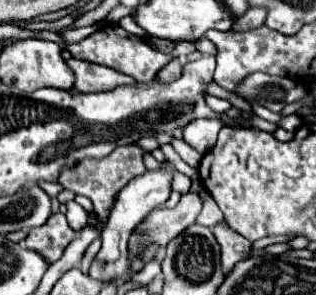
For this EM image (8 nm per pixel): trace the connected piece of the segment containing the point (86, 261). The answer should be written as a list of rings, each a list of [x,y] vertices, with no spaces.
[[[101,238],[93,240],[91,246],[87,248],[87,252],[85,252],[83,260],[81,260],[81,266],[79,266],[79,270],[81,270],[83,274],[89,274],[89,264],[91,264],[91,260],[93,260],[93,256],[99,252],[99,248],[101,248]]]

